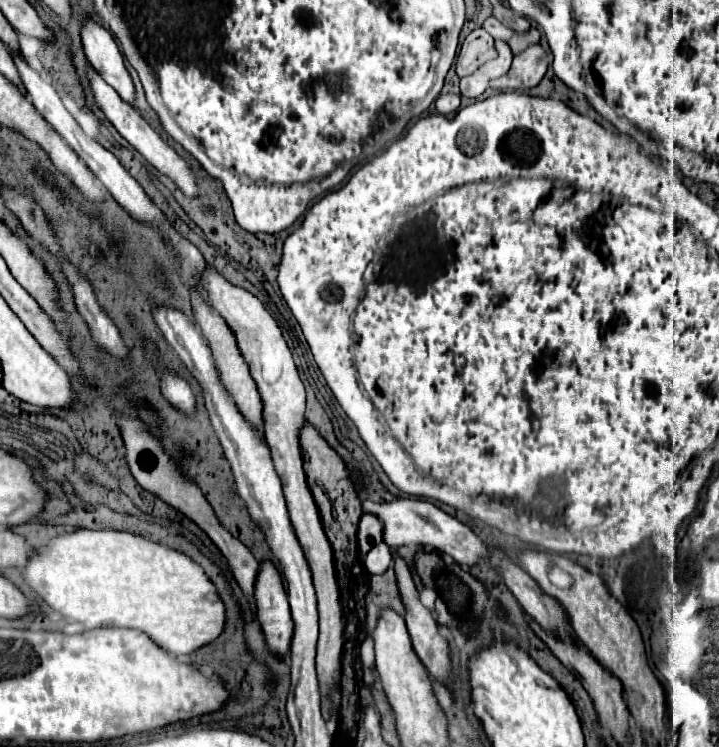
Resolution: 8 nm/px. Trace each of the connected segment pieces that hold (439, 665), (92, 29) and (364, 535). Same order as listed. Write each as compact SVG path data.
M393 554L393 560L395 560L395 576L397 576L397 582L399 582L399 590L401 590L401 596L403 596L403 602L409 610L409 614L405 616L405 622L407 622L407 630L409 630L409 636L411 636L411 642L413 642L413 650L415 654L419 656L419 660L423 660L423 666L439 680L447 680L447 674L451 670L451 664L449 664L449 648L447 648L447 642L439 636L437 632L437 622L433 620L431 612L419 602L419 594L415 590L415 584L411 580L411 572L407 568L407 564Z
M87 20L81 26L83 50L91 66L103 76L103 80L117 90L117 94L135 108L135 84L129 70L125 68L123 56L111 36L99 22Z
M363 514L361 522L359 522L359 530L357 530L359 554L367 554L371 550L371 546L375 544L375 540L381 542L381 532L383 532L381 522L371 514Z

